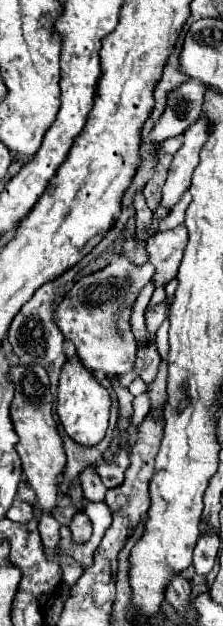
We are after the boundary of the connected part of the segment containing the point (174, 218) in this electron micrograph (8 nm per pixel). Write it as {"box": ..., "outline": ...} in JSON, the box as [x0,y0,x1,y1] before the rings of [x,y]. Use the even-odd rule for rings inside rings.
{"box":[158,190,192,232],"outline":[[[187,190],[183,194],[180,201],[174,206],[170,215],[159,222],[158,232],[173,229],[177,225],[180,225],[181,223],[183,223],[185,219],[186,209],[189,203],[191,202],[191,200],[192,200],[192,196],[189,190]]]}

